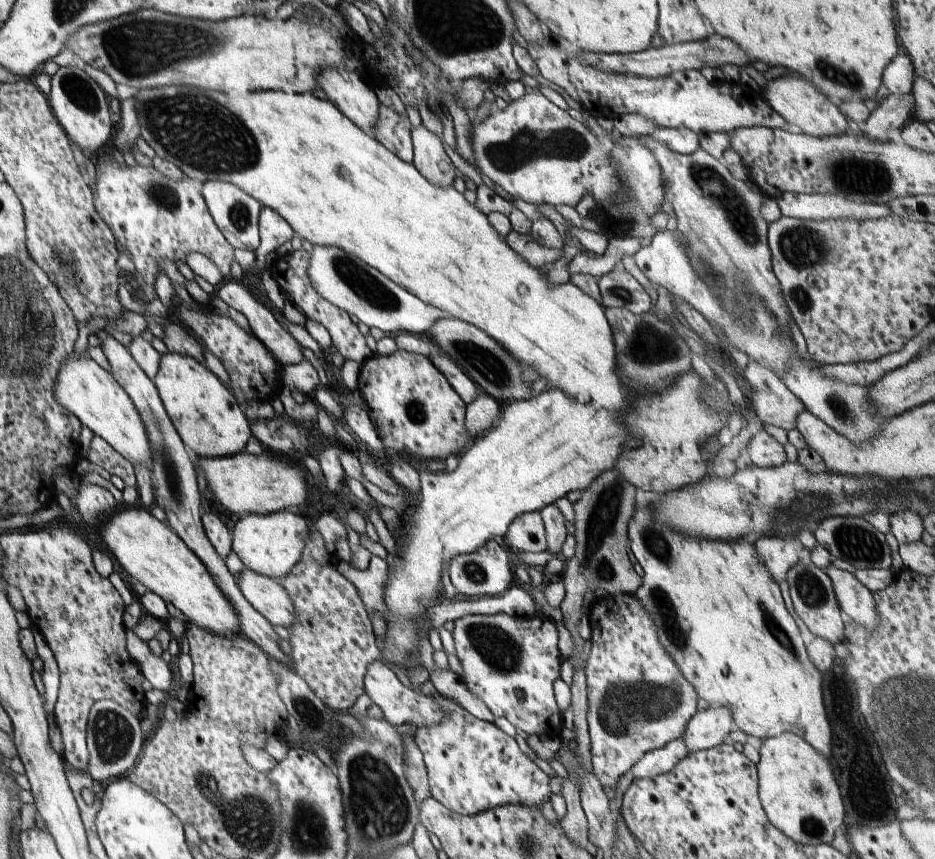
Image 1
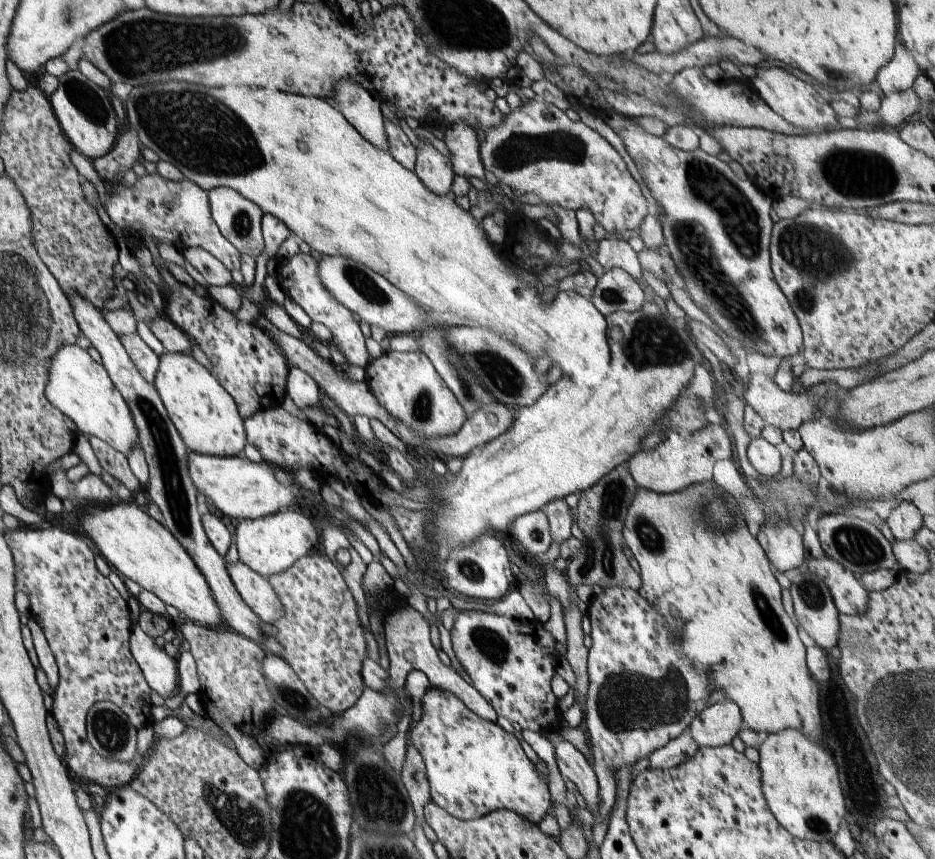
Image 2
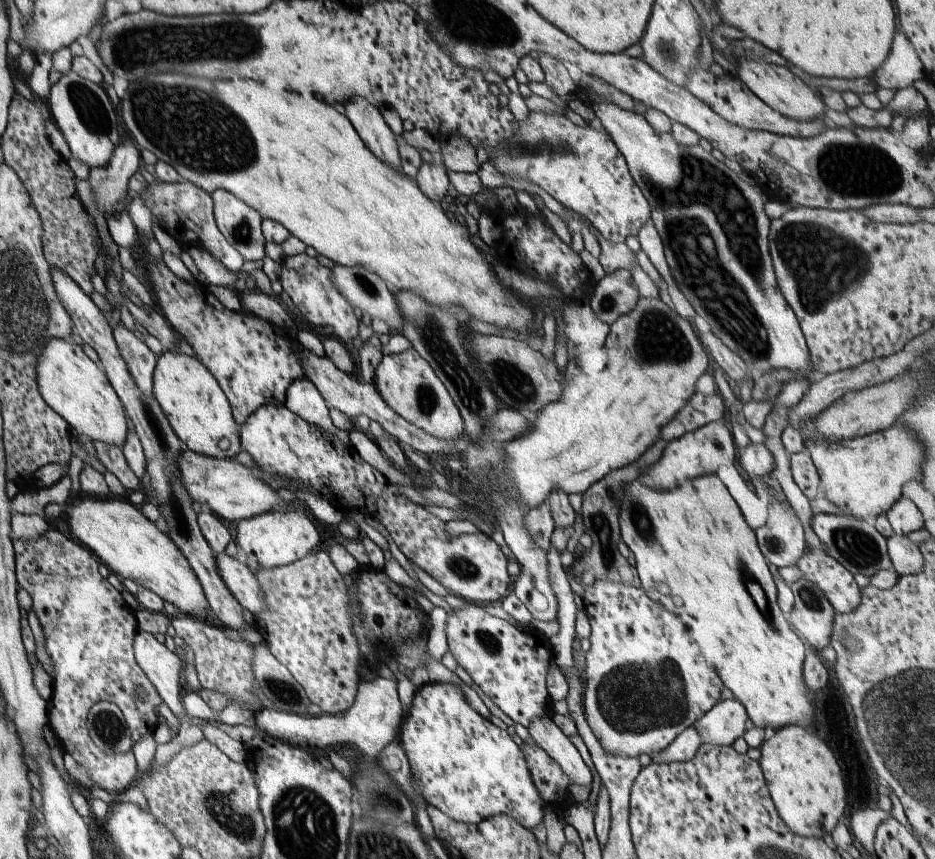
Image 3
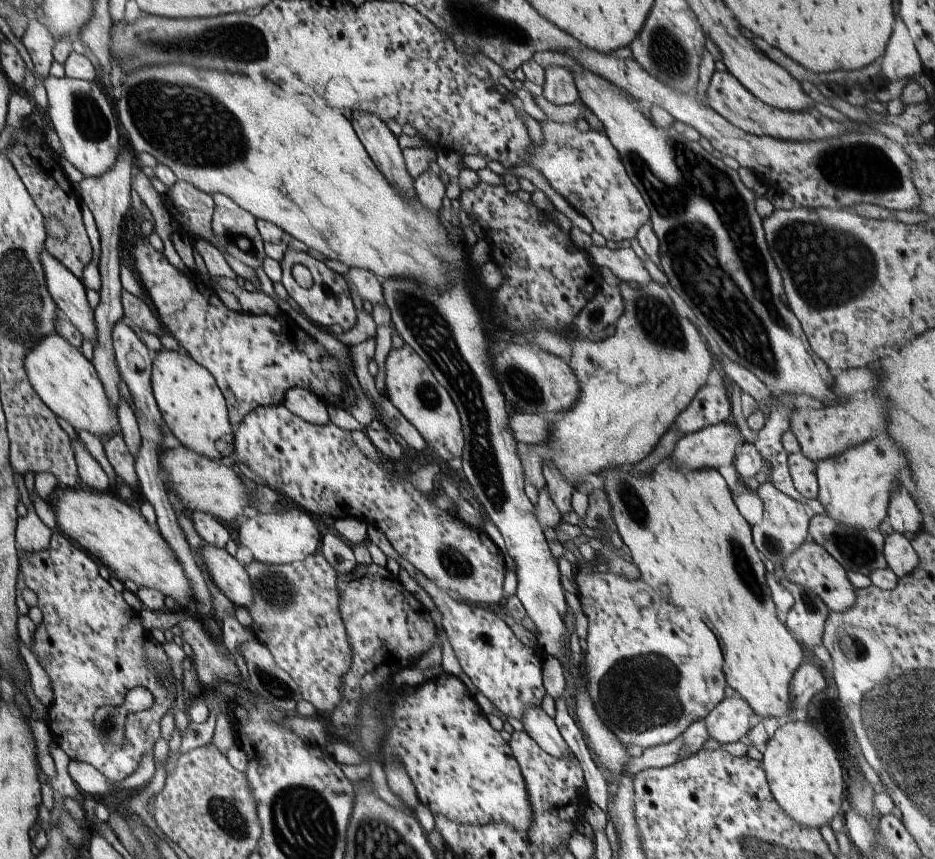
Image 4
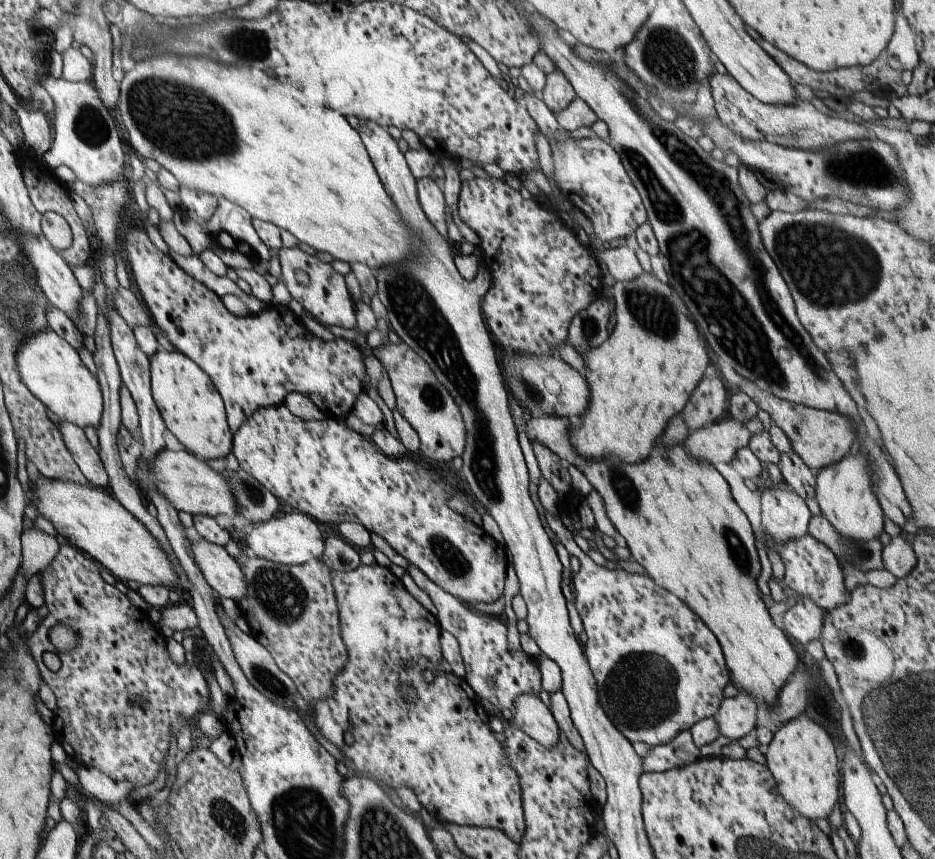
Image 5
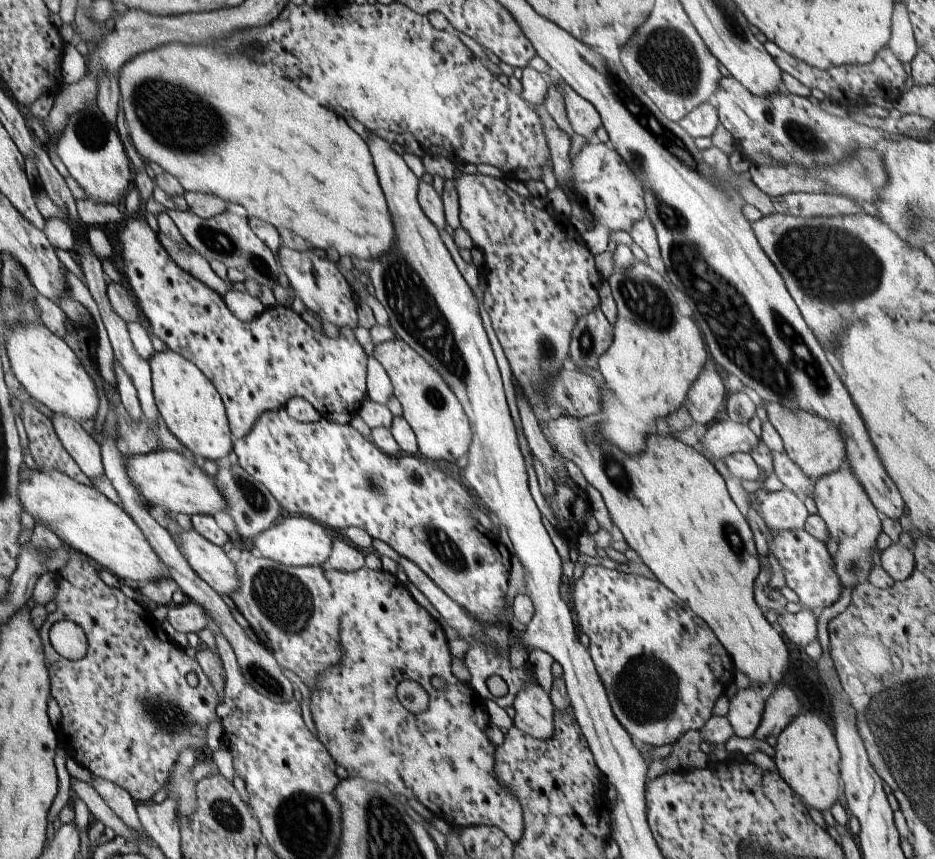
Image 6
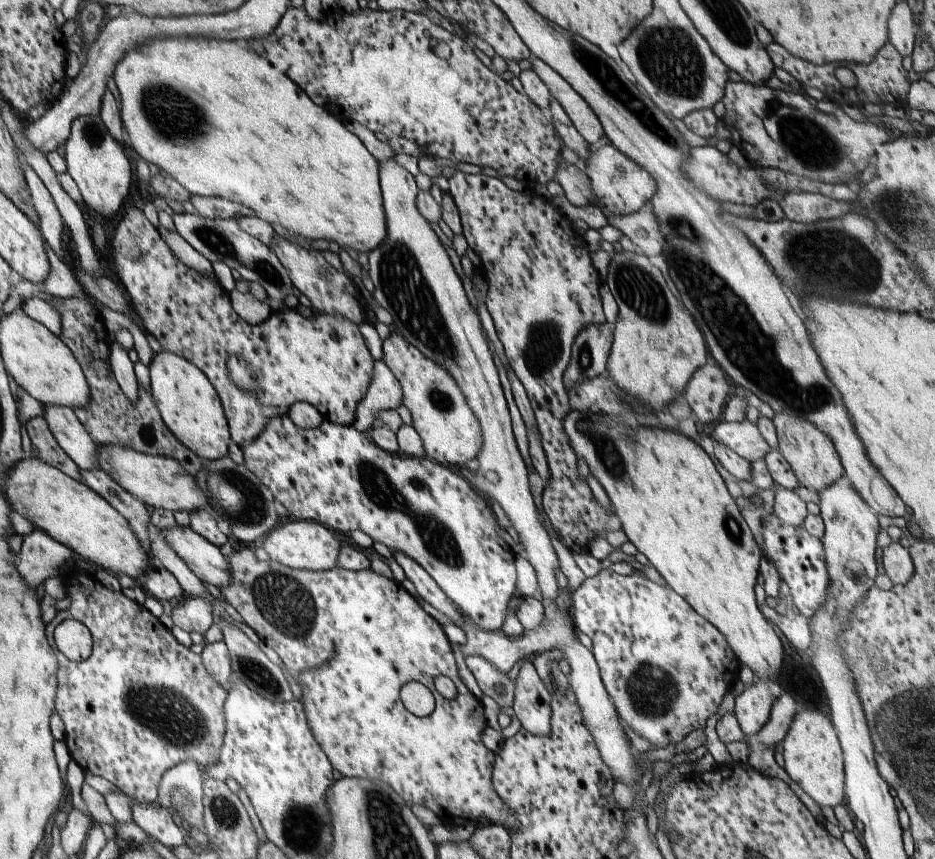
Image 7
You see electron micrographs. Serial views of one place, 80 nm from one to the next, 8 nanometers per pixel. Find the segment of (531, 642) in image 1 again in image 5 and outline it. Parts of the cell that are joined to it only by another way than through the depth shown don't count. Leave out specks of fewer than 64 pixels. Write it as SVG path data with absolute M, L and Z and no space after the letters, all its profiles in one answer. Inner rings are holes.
M409 563L406 570L420 590L424 590L438 609L436 618L442 628L452 633L459 642L461 657L463 658L463 675L472 687L472 690L482 699L487 698L498 711L508 708L513 712L516 697L522 693L539 694L542 683L541 674L534 657L520 651L510 654L508 650L508 629L496 617L485 613L474 612L463 604L460 599L442 590L434 584L419 568ZM490 678L494 678L494 686L490 684Z

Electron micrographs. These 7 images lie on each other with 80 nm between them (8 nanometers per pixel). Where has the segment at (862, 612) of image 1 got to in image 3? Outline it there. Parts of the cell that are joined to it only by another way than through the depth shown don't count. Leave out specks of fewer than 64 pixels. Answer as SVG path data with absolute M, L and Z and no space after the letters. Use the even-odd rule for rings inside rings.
M807 548L795 566L800 568L800 572L802 572L801 578L814 582L814 585L824 592L824 596L828 598L828 602L832 604L832 608L834 608L836 613L850 614L860 606L862 590L857 582L857 578L848 572L840 562L826 554L823 549Z

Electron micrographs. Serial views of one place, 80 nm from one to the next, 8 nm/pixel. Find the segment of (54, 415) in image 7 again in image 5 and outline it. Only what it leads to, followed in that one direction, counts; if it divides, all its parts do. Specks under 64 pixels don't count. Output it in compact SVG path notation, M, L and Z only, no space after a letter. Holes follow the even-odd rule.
M60 420L62 427L62 435L68 446L68 450L79 463L80 470L87 475L90 485L108 488L109 478L107 470L103 465L99 452L92 447L88 441L84 429L77 424Z

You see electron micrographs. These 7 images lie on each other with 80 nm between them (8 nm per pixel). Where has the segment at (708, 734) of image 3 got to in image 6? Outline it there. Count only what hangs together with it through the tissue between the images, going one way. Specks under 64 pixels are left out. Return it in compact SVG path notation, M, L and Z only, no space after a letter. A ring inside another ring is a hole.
M752 688L740 689L730 701L726 716L739 737L752 737L760 726L766 698L756 694Z

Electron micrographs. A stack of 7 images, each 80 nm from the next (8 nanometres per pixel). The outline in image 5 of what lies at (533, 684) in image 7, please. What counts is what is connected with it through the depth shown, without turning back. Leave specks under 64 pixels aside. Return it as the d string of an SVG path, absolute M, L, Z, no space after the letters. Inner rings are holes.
M522 693L516 697L512 715L512 726L523 730L530 738L542 743L546 748L553 747L560 736L550 707L546 706L540 695Z

